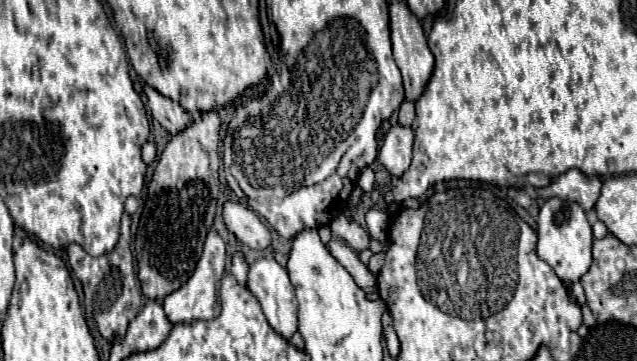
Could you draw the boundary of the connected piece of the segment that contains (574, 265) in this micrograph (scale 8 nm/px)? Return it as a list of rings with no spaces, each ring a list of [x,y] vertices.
[[[549,198],[539,210],[537,238],[537,256],[547,262],[563,282],[577,282],[589,270],[593,234],[591,224],[587,222],[587,216],[579,204]]]

